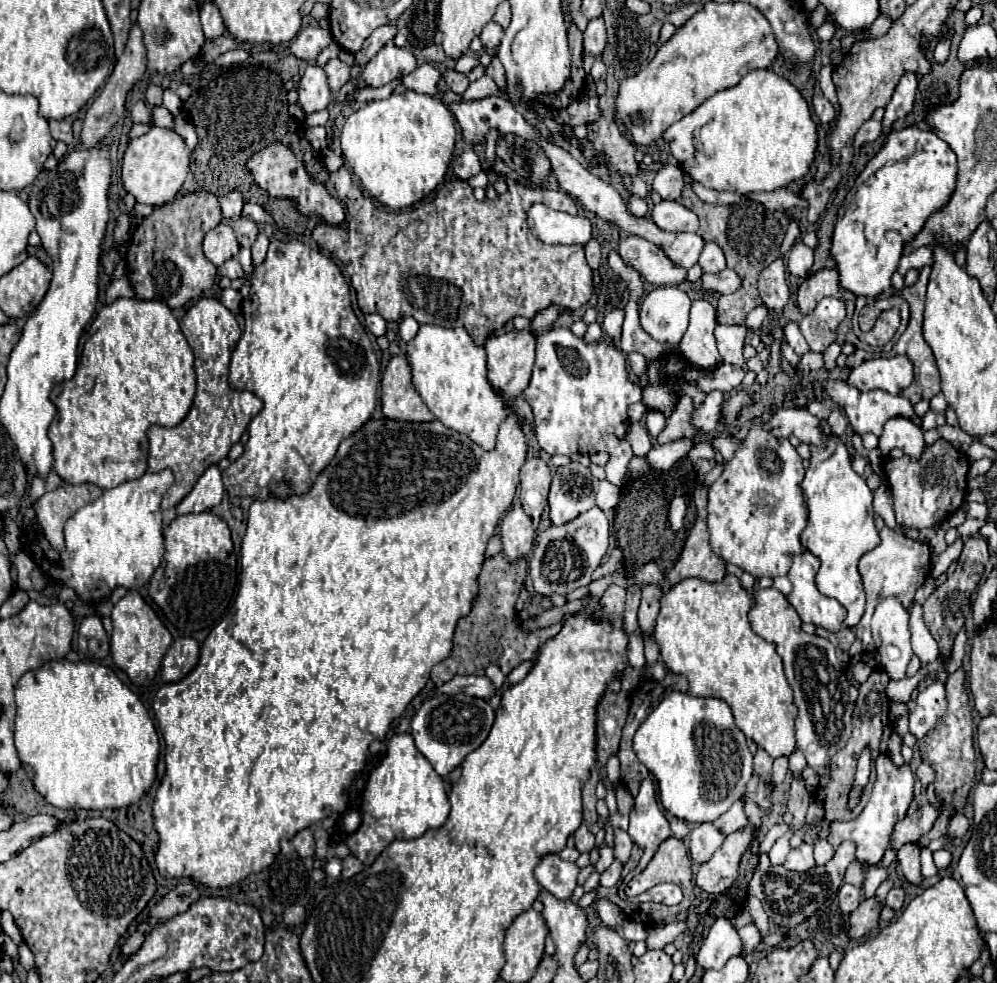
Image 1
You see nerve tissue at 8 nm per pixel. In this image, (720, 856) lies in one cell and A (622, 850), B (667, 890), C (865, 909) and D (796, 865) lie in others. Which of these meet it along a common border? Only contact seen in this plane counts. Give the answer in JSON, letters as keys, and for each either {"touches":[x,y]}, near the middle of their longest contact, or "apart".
{"A":"apart","B":"apart","C":"apart","D":"apart"}

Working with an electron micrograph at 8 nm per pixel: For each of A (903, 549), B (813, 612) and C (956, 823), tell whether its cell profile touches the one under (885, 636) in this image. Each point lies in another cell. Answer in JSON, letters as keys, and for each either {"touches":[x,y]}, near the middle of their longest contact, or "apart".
{"A":{"touches":[873,612]},"B":"apart","C":"apart"}

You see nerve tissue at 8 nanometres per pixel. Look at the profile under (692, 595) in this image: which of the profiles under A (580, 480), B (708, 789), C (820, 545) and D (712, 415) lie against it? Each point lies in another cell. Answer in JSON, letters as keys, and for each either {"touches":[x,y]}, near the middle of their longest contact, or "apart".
{"A":"apart","B":{"touches":[729,709]},"C":"apart","D":"apart"}

